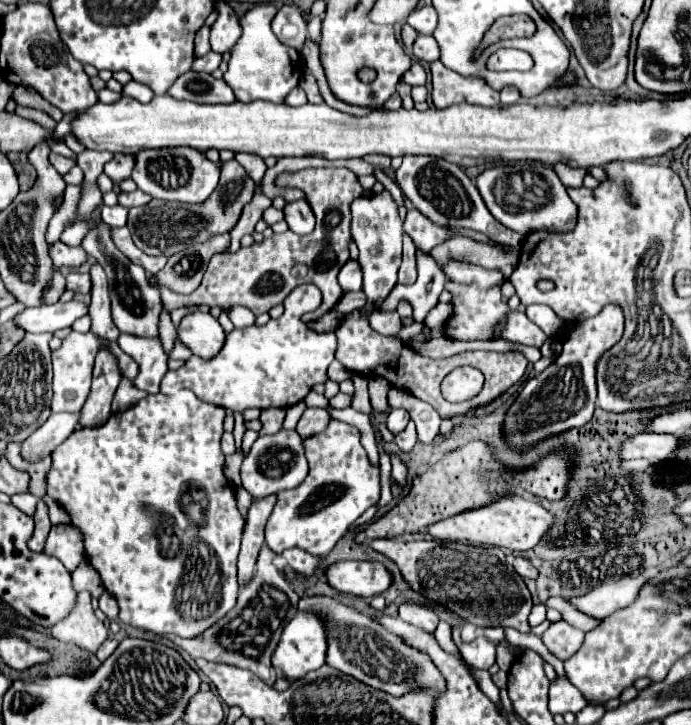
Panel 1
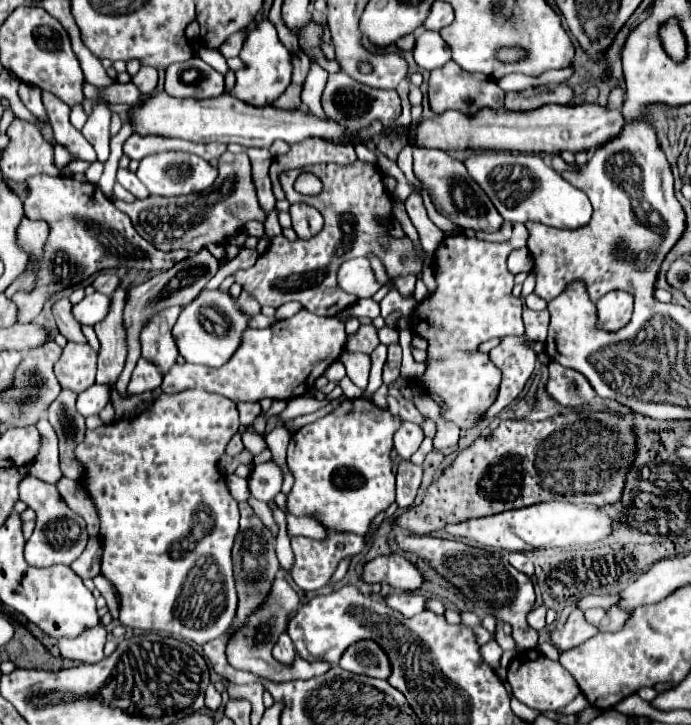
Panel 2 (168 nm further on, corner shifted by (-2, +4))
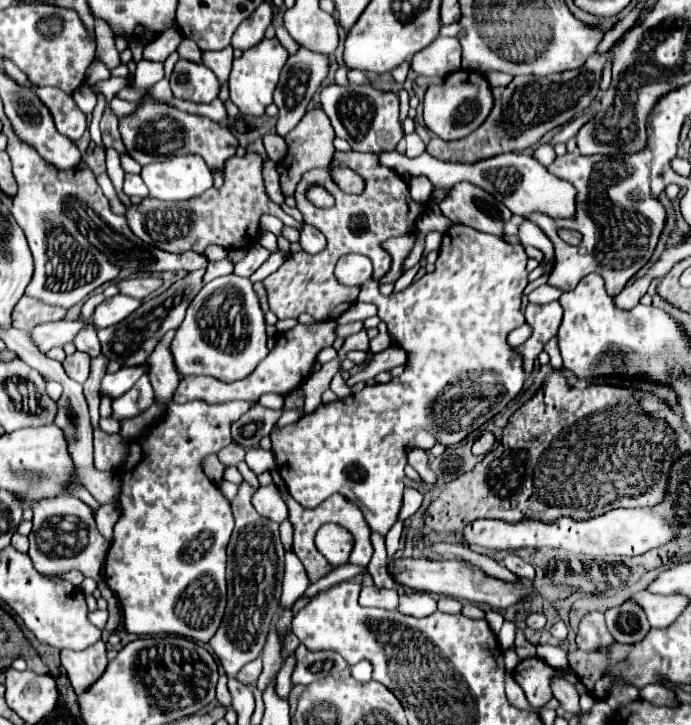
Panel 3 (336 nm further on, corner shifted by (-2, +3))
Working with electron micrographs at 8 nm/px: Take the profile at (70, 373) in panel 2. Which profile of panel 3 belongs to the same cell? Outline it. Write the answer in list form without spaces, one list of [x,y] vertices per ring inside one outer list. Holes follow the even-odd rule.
[[[76,351],[74,355],[66,357],[62,361],[62,365],[64,365],[64,371],[66,371],[66,375],[70,379],[74,379],[76,383],[84,385],[84,381],[88,379],[88,373],[90,373],[90,357],[86,357],[86,353]]]

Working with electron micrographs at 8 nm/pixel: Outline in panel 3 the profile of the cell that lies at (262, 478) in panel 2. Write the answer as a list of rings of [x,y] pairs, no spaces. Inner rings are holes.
[[[268,485],[268,487],[260,487],[254,497],[252,497],[252,505],[256,507],[256,511],[262,517],[268,517],[274,523],[282,523],[288,517],[288,509],[286,503],[282,501],[282,497],[278,497],[278,489],[276,485]]]

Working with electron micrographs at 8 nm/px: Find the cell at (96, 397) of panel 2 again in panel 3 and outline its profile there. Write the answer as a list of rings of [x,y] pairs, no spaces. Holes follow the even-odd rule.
[[[148,363],[134,365],[134,367],[122,367],[122,369],[116,371],[116,373],[108,373],[108,375],[102,379],[100,395],[110,395],[112,399],[114,399],[114,397],[120,397],[120,395],[124,395],[144,373],[148,373]]]

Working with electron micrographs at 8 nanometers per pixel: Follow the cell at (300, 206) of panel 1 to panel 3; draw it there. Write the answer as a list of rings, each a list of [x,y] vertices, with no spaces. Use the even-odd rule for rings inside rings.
[[[304,225],[300,231],[300,245],[306,253],[316,255],[326,247],[326,237],[312,225]]]

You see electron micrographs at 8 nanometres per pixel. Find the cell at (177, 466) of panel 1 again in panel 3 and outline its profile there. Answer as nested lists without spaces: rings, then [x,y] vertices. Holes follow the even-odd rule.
[[[190,401],[184,405],[170,405],[168,413],[164,415],[162,421],[158,421],[154,425],[154,451],[152,451],[152,431],[146,431],[146,435],[142,435],[140,439],[136,439],[130,445],[130,455],[122,467],[122,489],[120,489],[120,503],[122,503],[122,517],[114,527],[114,539],[112,539],[112,547],[108,551],[106,557],[106,585],[112,589],[112,593],[118,597],[120,605],[122,605],[122,613],[124,613],[124,627],[128,633],[134,635],[180,635],[180,637],[188,637],[194,639],[200,645],[206,645],[210,641],[210,637],[214,637],[222,615],[224,615],[224,607],[226,607],[226,545],[230,539],[230,533],[234,529],[234,517],[230,513],[230,503],[228,499],[220,493],[220,489],[202,473],[202,459],[210,453],[218,453],[218,449],[226,447],[232,443],[230,437],[230,425],[234,423],[234,419],[242,417],[254,403],[252,401],[230,401],[228,405],[204,405],[204,401]],[[208,577],[208,585],[200,585],[198,587],[198,597],[182,597],[182,593],[188,589],[188,585],[192,585],[194,581]]]

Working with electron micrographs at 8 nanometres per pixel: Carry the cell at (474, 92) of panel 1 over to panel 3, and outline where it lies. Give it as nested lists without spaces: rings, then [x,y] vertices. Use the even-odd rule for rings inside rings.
[[[456,71],[454,75],[446,77],[442,85],[430,85],[424,97],[424,123],[426,127],[444,141],[456,141],[470,135],[474,129],[482,125],[488,117],[492,105],[490,97],[490,83],[480,73],[470,71]]]

